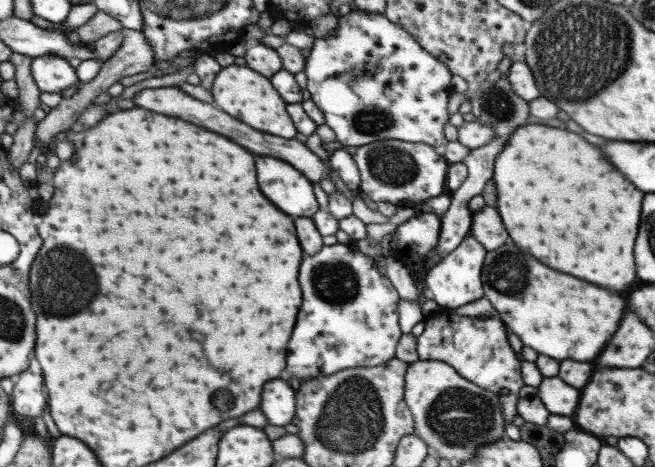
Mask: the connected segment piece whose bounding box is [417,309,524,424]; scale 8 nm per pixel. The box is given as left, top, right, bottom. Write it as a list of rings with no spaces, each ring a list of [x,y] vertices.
[[[448,309],[440,310],[435,315],[430,315],[424,319],[424,331],[417,336],[417,353],[422,360],[442,361],[447,365],[453,366],[458,374],[461,374],[466,380],[473,382],[480,388],[489,390],[494,395],[498,395],[501,403],[501,412],[504,420],[508,424],[518,415],[516,402],[519,399],[520,388],[524,386],[522,382],[522,365],[518,355],[514,353],[508,342],[505,322],[499,318],[468,317],[458,315],[456,311]]]

